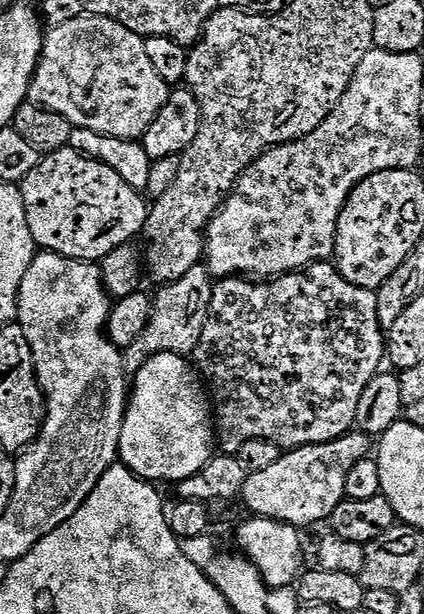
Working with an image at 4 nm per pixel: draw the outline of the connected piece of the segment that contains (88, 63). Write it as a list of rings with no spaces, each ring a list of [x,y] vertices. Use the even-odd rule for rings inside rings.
[[[78,16],[72,20],[66,20],[64,24],[54,25],[44,35],[43,49],[39,55],[39,65],[35,68],[35,73],[31,79],[29,100],[30,103],[38,105],[40,109],[47,109],[63,115],[74,127],[93,130],[97,134],[105,134],[106,136],[121,138],[122,140],[138,141],[145,134],[145,130],[149,130],[149,122],[153,122],[153,118],[157,118],[161,106],[165,106],[168,95],[169,85],[167,81],[161,78],[161,74],[157,74],[157,70],[153,70],[153,62],[149,62],[149,58],[142,52],[141,37],[138,34],[125,26],[121,26],[121,22],[117,22],[113,18],[105,18],[104,16]]]

